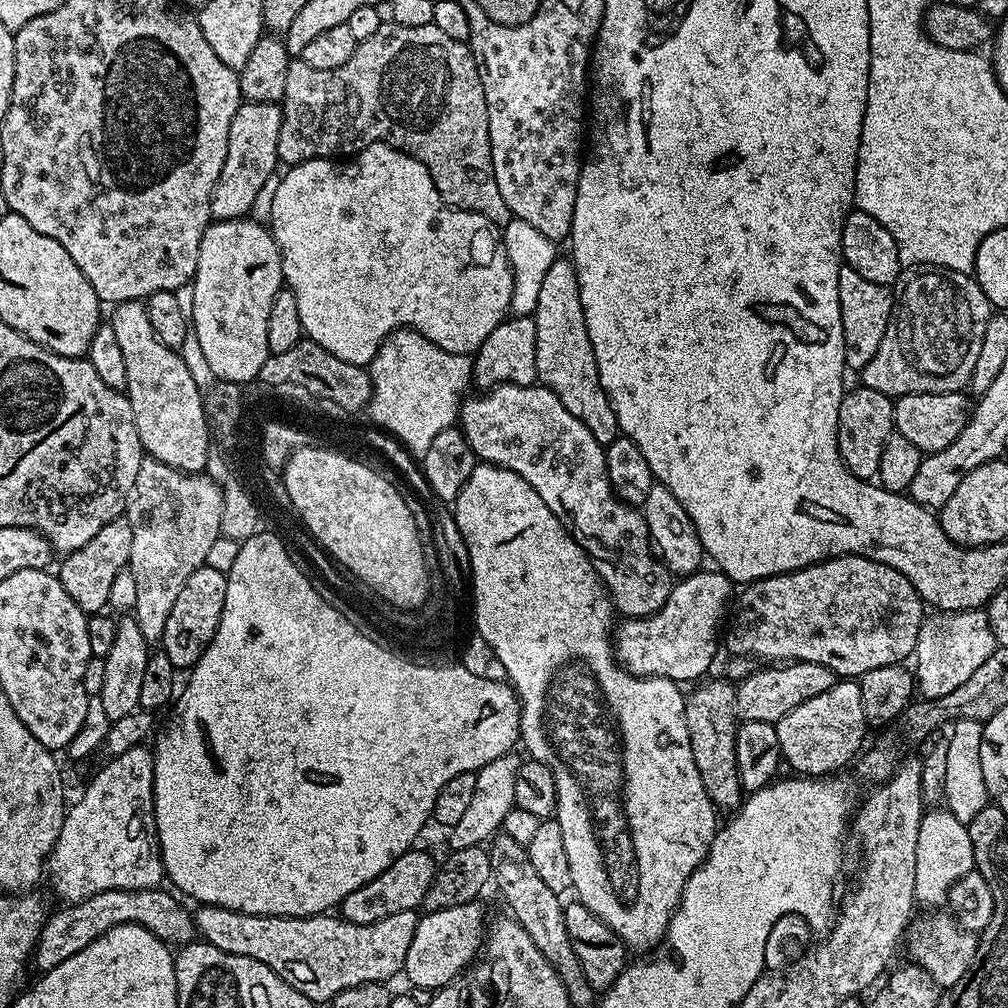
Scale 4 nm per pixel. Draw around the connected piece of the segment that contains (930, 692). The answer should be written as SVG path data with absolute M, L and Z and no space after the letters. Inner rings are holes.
M984 610L971 612L945 612L932 614L925 619L918 630L916 639L916 670L914 668L914 684L920 688L920 696L926 700L937 700L950 690L958 690L990 654L996 649L996 635L992 632L992 623ZM936 615L936 616L932 616Z

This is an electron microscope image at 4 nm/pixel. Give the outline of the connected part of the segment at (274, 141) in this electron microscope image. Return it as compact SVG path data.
M253 100L241 103L230 122L230 138L226 162L212 195L212 214L216 220L244 218L252 212L258 190L277 171L278 136L282 130L284 113L279 103L270 100Z

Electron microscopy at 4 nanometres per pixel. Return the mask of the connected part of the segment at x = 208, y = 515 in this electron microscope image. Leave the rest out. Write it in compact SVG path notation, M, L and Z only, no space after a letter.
M145 458L140 464L136 488L132 499L128 501L126 515L133 531L133 541L130 546L128 571L134 576L134 586L137 587L137 601L133 608L134 621L140 628L142 636L149 647L157 647L165 632L166 620L170 610L174 608L178 593L185 586L187 578L194 570L205 565L212 544L222 535L220 532L220 514L223 500L217 481L207 480L204 474L185 474L166 466L162 462Z

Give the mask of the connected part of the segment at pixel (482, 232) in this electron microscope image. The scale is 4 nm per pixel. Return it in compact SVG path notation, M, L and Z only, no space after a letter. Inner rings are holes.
M371 144L369 148L363 148L343 162L336 158L311 160L305 164L291 165L285 172L288 173L280 176L280 185L274 194L270 231L276 245L280 247L284 284L291 288L294 298L298 298L298 315L302 318L304 336L322 346L322 350L330 350L330 354L342 358L342 362L347 364L368 366L389 336L401 330L411 330L447 352L472 354L509 315L512 291L518 285L518 280L514 275L513 261L504 245L501 225L477 212L464 212L461 208L442 206L432 175L413 156L407 156L405 152L388 144Z

